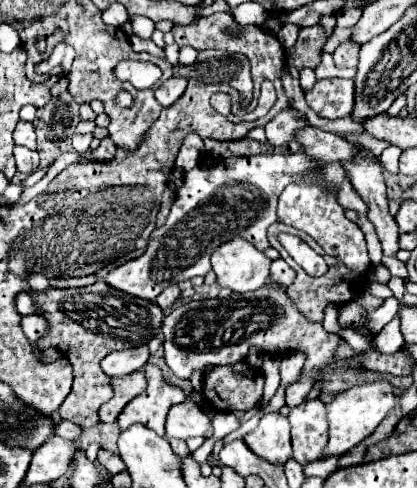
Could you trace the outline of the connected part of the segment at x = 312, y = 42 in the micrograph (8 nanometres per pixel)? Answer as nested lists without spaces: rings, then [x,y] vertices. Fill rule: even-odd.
[[[320,27],[300,29],[296,45],[286,55],[288,65],[292,65],[296,69],[304,69],[304,67],[316,69],[320,65],[320,49],[322,49],[324,41],[326,41],[326,37],[322,35]]]

